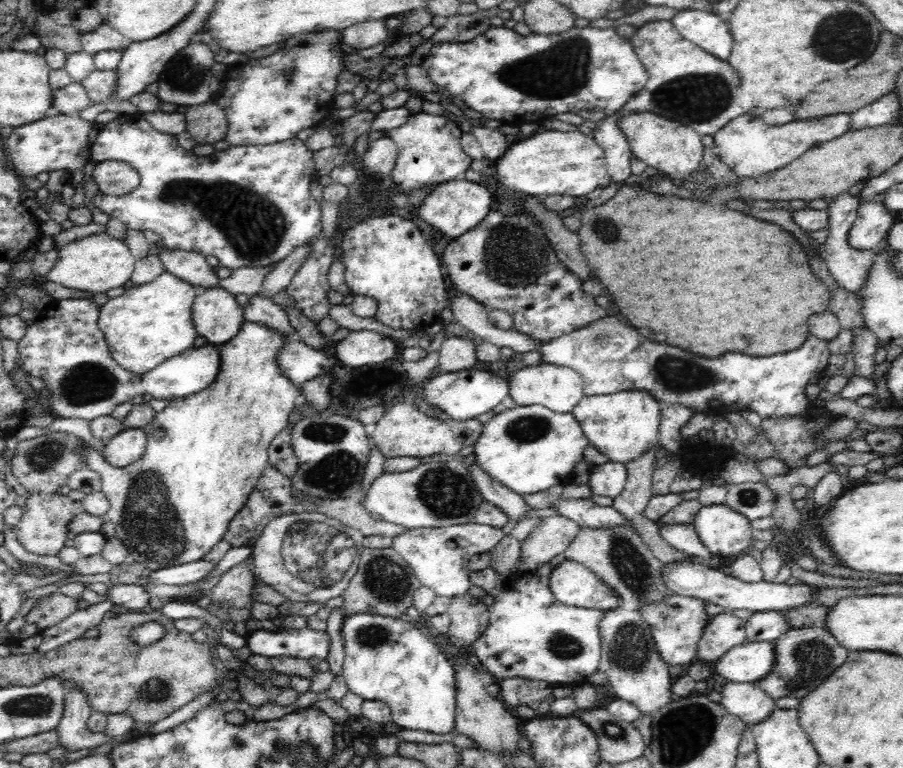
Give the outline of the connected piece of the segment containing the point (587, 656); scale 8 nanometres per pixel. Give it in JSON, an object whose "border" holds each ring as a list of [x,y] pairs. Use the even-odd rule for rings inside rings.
{"border":[[[522,574],[510,578],[505,590],[500,592],[489,607],[489,625],[478,640],[470,644],[473,661],[488,671],[496,680],[525,678],[546,681],[554,686],[576,687],[588,682],[589,676],[599,672],[603,639],[600,625],[603,610],[576,608],[559,604],[549,586],[549,577]]]}

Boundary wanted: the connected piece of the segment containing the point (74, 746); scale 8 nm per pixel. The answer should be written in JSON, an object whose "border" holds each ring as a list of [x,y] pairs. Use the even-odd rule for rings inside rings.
{"border":[[[66,687],[65,694],[63,717],[55,728],[59,745],[64,750],[76,752],[83,748],[93,749],[114,739],[106,737],[104,733],[92,732],[87,727],[87,720],[93,710],[81,690]]]}

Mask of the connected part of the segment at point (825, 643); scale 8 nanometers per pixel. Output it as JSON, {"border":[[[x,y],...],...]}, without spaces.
{"border":[[[820,627],[790,628],[781,634],[774,643],[776,647],[775,669],[771,670],[766,680],[753,682],[774,699],[784,698],[784,696],[804,698],[816,686],[820,686],[826,678],[830,677],[836,668],[840,669],[840,666],[846,662],[849,652],[848,649],[840,646],[828,629]]]}

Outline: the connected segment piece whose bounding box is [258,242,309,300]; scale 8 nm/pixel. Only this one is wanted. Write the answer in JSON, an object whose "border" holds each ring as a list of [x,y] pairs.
{"border":[[[306,242],[295,248],[286,258],[275,263],[269,274],[264,277],[259,295],[272,300],[280,290],[285,290],[291,282],[293,274],[297,271],[297,267],[304,262],[308,250],[309,243]]]}

